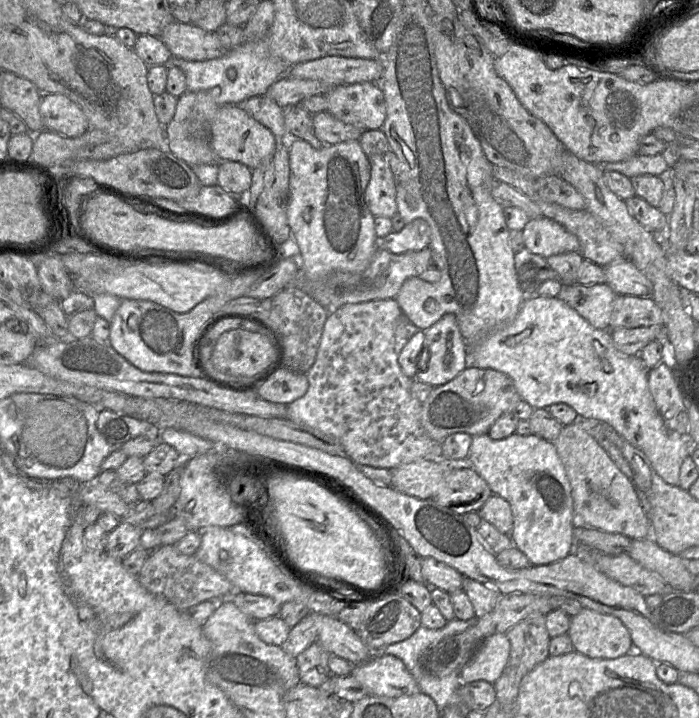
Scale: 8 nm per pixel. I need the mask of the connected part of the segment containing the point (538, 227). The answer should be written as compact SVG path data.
M530 218L522 230L525 249L545 259L550 256L580 252L577 237L556 221L546 218Z

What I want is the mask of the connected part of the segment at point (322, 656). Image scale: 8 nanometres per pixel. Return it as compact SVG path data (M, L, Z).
M318 642L312 643L296 657L296 664L299 672L300 683L312 687L319 687L330 677L328 660L331 654Z

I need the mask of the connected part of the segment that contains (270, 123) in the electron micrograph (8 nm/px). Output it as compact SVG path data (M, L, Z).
M266 95L250 97L241 103L240 106L255 120L268 128L279 143L287 148L289 153L290 145L297 137L289 134L286 130L284 108Z

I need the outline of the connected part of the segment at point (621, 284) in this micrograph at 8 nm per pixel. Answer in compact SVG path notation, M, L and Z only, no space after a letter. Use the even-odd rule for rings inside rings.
M627 258L613 261L603 267L606 284L617 294L635 297L649 297L652 284Z

